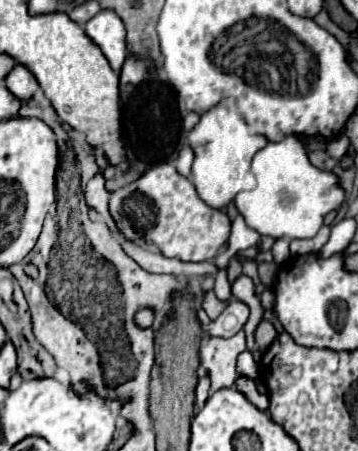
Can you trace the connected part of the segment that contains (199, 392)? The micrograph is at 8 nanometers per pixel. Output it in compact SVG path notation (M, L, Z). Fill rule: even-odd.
M204 376L204 378L198 382L198 386L196 386L196 406L198 406L198 410L206 404L208 396L210 396L208 388L210 388L210 380Z

